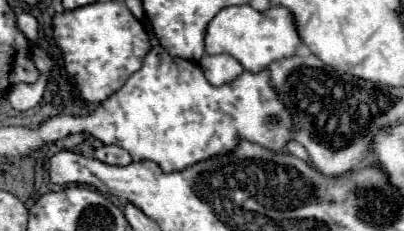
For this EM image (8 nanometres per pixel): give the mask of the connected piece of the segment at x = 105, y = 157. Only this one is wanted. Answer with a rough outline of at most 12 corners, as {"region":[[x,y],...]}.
{"region":[[120,146],[94,148],[100,162],[126,166],[130,154]]}

